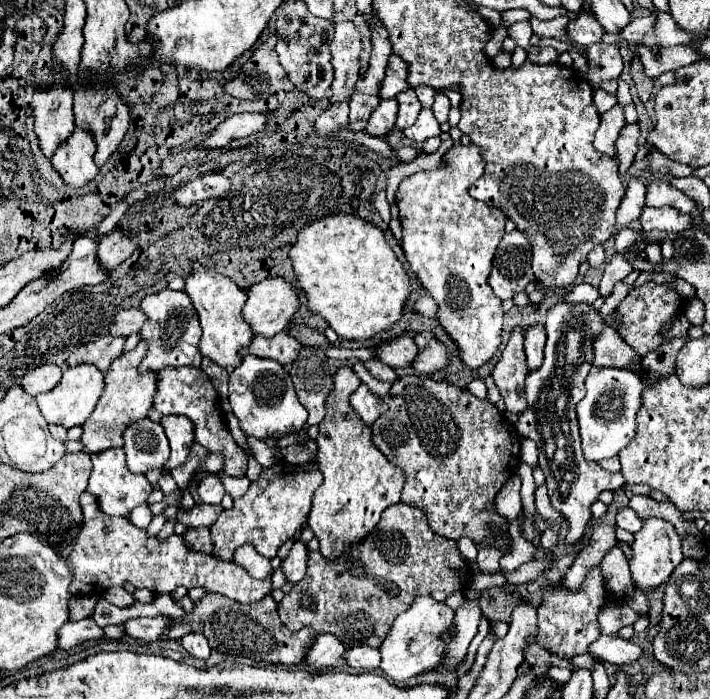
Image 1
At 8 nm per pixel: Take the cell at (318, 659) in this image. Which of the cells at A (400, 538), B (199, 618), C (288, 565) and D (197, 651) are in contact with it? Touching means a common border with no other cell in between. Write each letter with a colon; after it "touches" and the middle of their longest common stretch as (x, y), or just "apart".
A: touches (336, 637)
B: touches (308, 650)
C: apart
D: apart

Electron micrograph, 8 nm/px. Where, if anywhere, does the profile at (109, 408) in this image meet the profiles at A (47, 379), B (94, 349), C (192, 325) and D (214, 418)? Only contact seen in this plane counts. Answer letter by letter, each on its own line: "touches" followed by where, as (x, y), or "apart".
A: apart
B: touches (114, 361)
C: touches (144, 357)
D: touches (156, 390)

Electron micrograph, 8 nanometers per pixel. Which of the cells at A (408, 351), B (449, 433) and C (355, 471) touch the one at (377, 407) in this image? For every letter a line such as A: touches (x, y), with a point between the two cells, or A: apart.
A: apart
B: touches (381, 413)
C: touches (355, 409)

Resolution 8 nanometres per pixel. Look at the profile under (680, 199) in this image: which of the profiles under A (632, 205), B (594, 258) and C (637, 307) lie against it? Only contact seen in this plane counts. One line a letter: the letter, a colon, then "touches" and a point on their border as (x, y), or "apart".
A: touches (646, 194)
B: apart
C: apart

